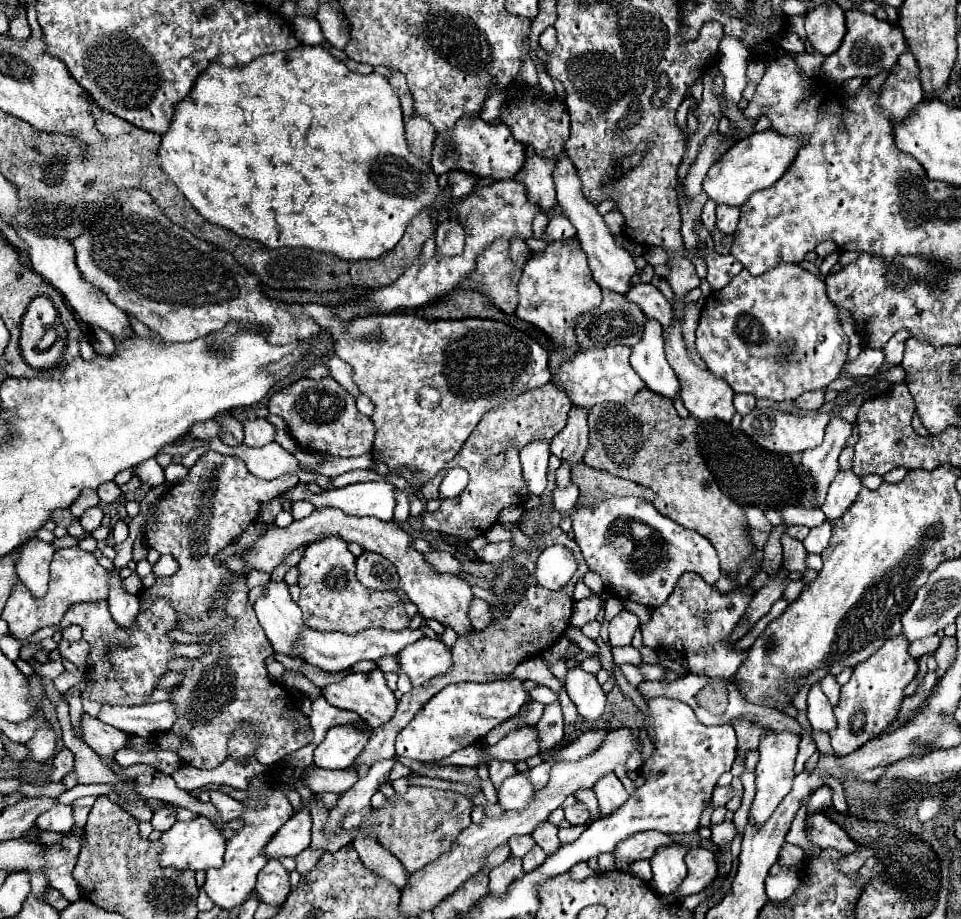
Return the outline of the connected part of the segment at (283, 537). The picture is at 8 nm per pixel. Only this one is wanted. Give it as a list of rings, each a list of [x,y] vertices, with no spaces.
[[[329,508],[313,510],[307,518],[295,520],[289,528],[279,528],[279,526],[271,524],[267,528],[267,532],[255,542],[253,550],[243,556],[243,560],[247,562],[247,566],[251,570],[257,568],[257,570],[271,574],[271,570],[277,564],[281,564],[285,560],[285,556],[291,554],[295,548],[313,544],[313,542],[323,540],[327,536],[339,536],[345,542],[357,542],[359,546],[363,546],[363,550],[377,552],[383,558],[391,560],[397,568],[399,578],[401,578],[401,590],[419,608],[419,614],[423,618],[433,618],[433,620],[441,622],[443,626],[453,628],[457,632],[457,636],[467,636],[473,632],[471,622],[469,622],[469,614],[467,614],[471,600],[473,600],[471,586],[463,578],[459,578],[457,574],[435,572],[433,566],[427,564],[423,554],[413,548],[413,538],[397,522],[383,522],[383,520],[371,518],[371,516],[351,518],[351,516],[343,514],[341,510],[329,510]]]

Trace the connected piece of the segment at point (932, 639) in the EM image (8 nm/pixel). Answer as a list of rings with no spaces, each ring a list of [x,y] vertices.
[[[927,636],[927,638],[921,638],[921,640],[915,640],[913,644],[911,644],[911,656],[915,656],[915,658],[921,658],[923,654],[933,654],[937,648],[939,648],[939,644],[941,644],[941,640],[939,640],[939,636]]]

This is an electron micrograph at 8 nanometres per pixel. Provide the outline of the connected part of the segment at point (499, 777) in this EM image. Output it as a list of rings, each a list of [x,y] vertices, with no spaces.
[[[495,758],[489,760],[489,778],[491,778],[495,790],[499,790],[501,782],[505,778],[509,778],[511,774],[515,774],[515,772],[517,772],[517,768],[511,762],[501,762],[501,760],[495,760]]]

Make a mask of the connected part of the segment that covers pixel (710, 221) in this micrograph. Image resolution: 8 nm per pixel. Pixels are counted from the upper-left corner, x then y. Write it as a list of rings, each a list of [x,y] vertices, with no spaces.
[[[707,200],[707,202],[705,202],[705,206],[703,206],[701,222],[705,224],[705,228],[707,228],[707,230],[713,230],[713,228],[715,228],[715,208],[717,208],[717,204],[715,204],[715,202],[711,202],[711,200]]]

